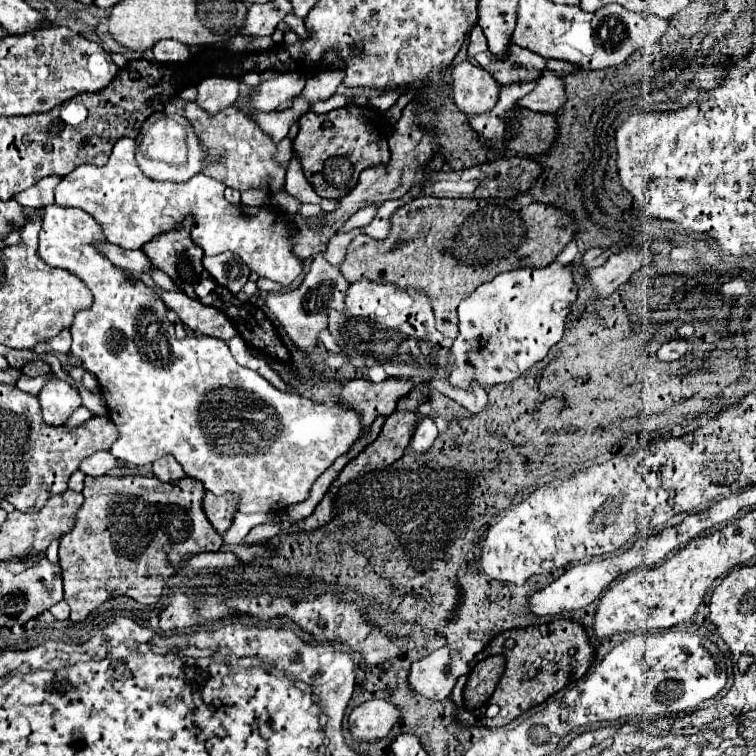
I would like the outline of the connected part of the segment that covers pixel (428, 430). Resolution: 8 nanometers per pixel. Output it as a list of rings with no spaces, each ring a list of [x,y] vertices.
[[[421,416],[421,424],[417,426],[417,430],[415,430],[415,434],[413,434],[413,440],[411,440],[411,450],[413,450],[413,454],[423,454],[423,452],[427,452],[427,450],[433,446],[435,438],[437,438],[437,426],[435,426],[433,418],[429,418],[429,416],[423,418],[423,416]]]

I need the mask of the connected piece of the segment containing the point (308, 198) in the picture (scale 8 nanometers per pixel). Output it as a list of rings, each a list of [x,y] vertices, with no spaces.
[[[293,154],[286,172],[285,189],[290,195],[296,197],[301,203],[319,204],[323,212],[337,210],[339,202],[318,197],[313,187],[305,178],[299,158]]]

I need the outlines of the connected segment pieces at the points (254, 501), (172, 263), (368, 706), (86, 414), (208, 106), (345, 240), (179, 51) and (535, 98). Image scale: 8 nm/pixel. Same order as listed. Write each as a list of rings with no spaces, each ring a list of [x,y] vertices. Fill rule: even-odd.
[[[51,204],[51,206],[45,206],[45,218],[43,218],[43,228],[41,228],[41,234],[39,234],[39,258],[43,262],[47,262],[49,266],[57,266],[57,268],[63,268],[63,270],[69,270],[71,274],[75,274],[77,278],[81,278],[85,282],[85,286],[93,292],[95,300],[93,300],[93,306],[91,308],[85,308],[85,310],[79,310],[75,314],[75,320],[73,320],[73,326],[71,326],[71,336],[73,336],[73,346],[71,346],[71,354],[75,360],[81,362],[81,366],[95,374],[95,378],[99,380],[99,386],[101,386],[101,394],[107,402],[107,410],[109,410],[109,418],[115,422],[121,438],[113,444],[111,448],[111,454],[127,464],[133,464],[133,466],[147,466],[147,464],[153,464],[157,458],[163,458],[165,454],[171,454],[175,456],[175,460],[183,466],[185,474],[189,478],[195,478],[203,484],[205,490],[213,492],[215,496],[221,496],[225,492],[233,492],[239,496],[237,500],[237,510],[239,512],[273,512],[273,514],[283,514],[287,506],[291,504],[299,504],[303,500],[309,498],[309,492],[311,492],[311,486],[313,482],[339,458],[339,456],[345,456],[361,438],[365,438],[369,434],[371,428],[365,428],[361,426],[361,414],[351,410],[351,408],[345,408],[341,404],[335,404],[335,406],[325,406],[325,404],[319,404],[319,402],[313,402],[309,398],[303,398],[303,396],[297,396],[297,394],[285,394],[285,392],[279,392],[275,390],[265,378],[261,378],[257,372],[249,370],[249,368],[243,368],[235,362],[235,358],[231,356],[229,352],[229,346],[225,340],[219,340],[219,338],[213,338],[213,336],[187,336],[187,338],[177,338],[175,336],[175,326],[173,322],[167,320],[167,306],[163,304],[163,300],[151,290],[147,288],[137,276],[129,274],[129,272],[123,272],[119,268],[115,268],[115,264],[111,260],[107,260],[99,248],[95,246],[97,242],[107,242],[101,226],[95,222],[95,218],[91,218],[87,212],[79,210],[79,208],[63,208],[63,206],[57,206],[57,204]]]
[[[187,220],[179,230],[171,230],[147,242],[143,246],[143,252],[175,282],[179,290],[183,290],[191,298],[195,298],[197,282],[209,278],[207,270],[203,270],[201,264],[203,250],[199,250],[199,246],[195,246],[189,238]]]
[[[369,700],[349,714],[349,732],[355,742],[379,742],[399,720],[399,710],[385,700]]]
[[[79,406],[75,412],[73,412],[73,416],[67,420],[67,428],[73,428],[73,426],[79,426],[79,424],[83,424],[85,420],[89,420],[89,418],[93,418],[93,414],[85,408],[85,406]]]
[[[207,78],[197,86],[195,104],[207,114],[215,116],[235,104],[239,96],[239,82],[233,78]]]
[[[355,228],[355,230],[351,230],[351,232],[339,232],[339,234],[335,234],[335,236],[329,240],[327,250],[325,250],[323,256],[325,256],[333,266],[339,266],[339,264],[343,262],[343,258],[345,258],[345,252],[347,252],[349,242],[351,242],[357,234],[361,234],[361,232],[363,232],[361,228]]]
[[[159,40],[151,52],[157,62],[185,62],[189,58],[187,46],[177,40]]]
[[[557,72],[541,74],[541,78],[537,80],[537,88],[521,98],[521,106],[543,114],[559,114],[565,108],[565,102],[567,94],[563,86],[563,76]]]

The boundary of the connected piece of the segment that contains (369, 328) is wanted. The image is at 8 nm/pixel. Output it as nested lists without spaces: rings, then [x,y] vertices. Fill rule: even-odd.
[[[359,280],[349,284],[345,294],[345,308],[341,312],[329,310],[327,330],[339,348],[357,364],[383,366],[387,376],[419,378],[433,390],[455,400],[471,414],[487,408],[487,392],[473,384],[467,390],[449,384],[449,356],[451,350],[443,344],[443,334],[435,328],[431,300],[415,288],[399,288],[395,284],[381,284]]]

